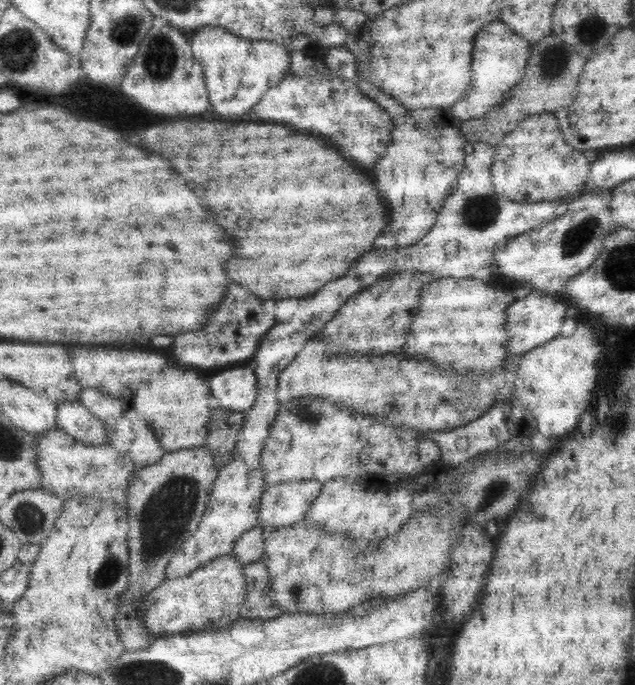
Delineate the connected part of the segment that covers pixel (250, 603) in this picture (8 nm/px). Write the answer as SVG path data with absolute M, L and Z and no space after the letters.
M254 561L245 566L247 582L246 600L240 610L240 617L269 619L282 616L285 612L276 605L270 595L270 579L264 561Z

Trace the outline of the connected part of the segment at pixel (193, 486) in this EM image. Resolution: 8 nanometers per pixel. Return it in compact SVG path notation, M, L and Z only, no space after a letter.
M204 445L192 448L192 450L180 449L166 452L153 465L140 470L140 472L134 472L136 474L134 480L130 478L132 486L128 490L126 504L128 522L130 522L130 538L128 538L128 544L130 544L130 552L128 552L130 555L129 580L128 588L122 596L120 608L116 614L116 619L118 619L116 629L118 629L118 637L125 650L130 652L142 650L158 639L158 636L150 633L142 623L142 604L148 600L148 594L167 579L165 571L170 559L198 529L198 525L206 513L210 492L212 492L218 472L219 469L214 465L210 449Z

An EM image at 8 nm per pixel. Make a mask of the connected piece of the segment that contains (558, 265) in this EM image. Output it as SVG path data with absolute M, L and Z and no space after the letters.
M598 189L596 191L586 191L581 195L578 195L574 202L569 204L569 210L564 214L558 216L554 220L548 221L539 227L534 227L528 232L522 232L518 234L516 238L513 238L502 246L502 250L498 250L494 256L494 264L489 263L486 272L496 272L496 274L502 274L506 276L504 280L512 278L514 282L524 282L528 280L532 284L534 290L544 290L544 292L562 292L564 286L576 274L584 272L586 268L590 268L594 264L594 260L602 254L602 246L604 246L604 240L608 234L610 234L615 228L612 228L612 190L610 189Z

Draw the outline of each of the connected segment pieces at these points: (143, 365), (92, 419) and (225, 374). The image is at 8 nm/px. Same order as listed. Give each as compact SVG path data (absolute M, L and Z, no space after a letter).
M80 346L72 352L72 360L74 360L72 364L74 364L80 386L98 388L104 394L114 396L118 404L124 404L124 402L127 404L130 399L128 396L134 396L138 386L148 380L146 376L152 370L162 370L168 364L166 358L156 352L152 356L150 352L142 352L142 350L118 350L118 348L104 348L104 346Z
M58 401L56 426L85 445L108 443L104 422L77 401Z
M252 361L231 369L225 368L214 371L211 380L210 390L214 394L214 398L220 400L220 402L216 402L216 406L222 406L222 408L234 412L248 412L254 406L256 396L258 396L258 381L256 380L256 371L254 371Z

